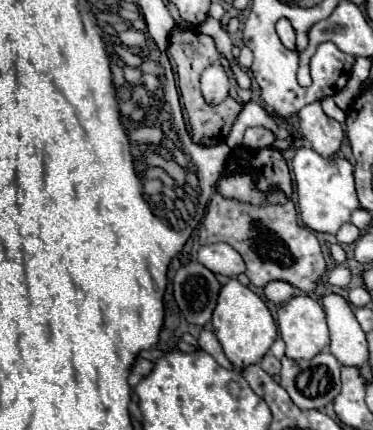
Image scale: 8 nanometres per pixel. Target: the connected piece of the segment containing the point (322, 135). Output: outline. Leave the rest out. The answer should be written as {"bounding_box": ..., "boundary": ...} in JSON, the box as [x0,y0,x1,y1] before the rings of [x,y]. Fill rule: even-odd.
{"bounding_box":[298,101,344,157],"boundary":[[[320,101],[306,105],[298,113],[298,121],[300,121],[302,139],[306,139],[314,151],[318,151],[324,157],[330,157],[340,151],[344,131],[338,121],[330,119],[324,113]]]}

